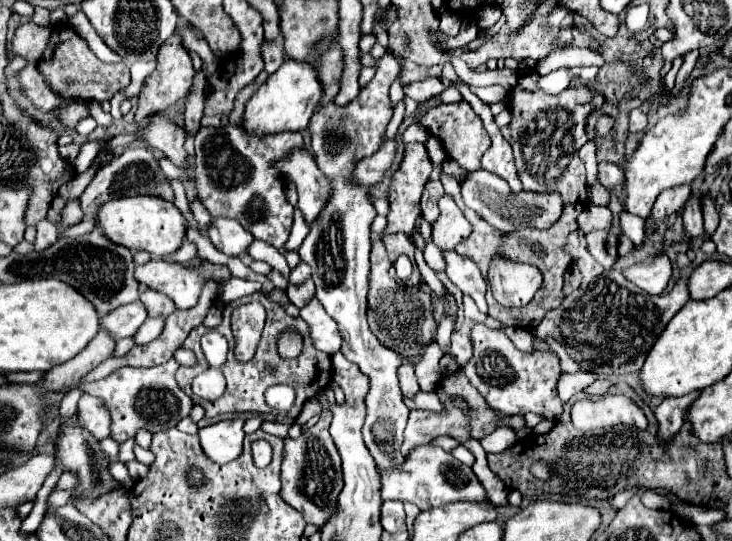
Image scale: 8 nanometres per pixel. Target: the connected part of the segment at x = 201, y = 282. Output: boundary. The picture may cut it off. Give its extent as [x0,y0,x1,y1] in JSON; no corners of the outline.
[135,258,231,308]

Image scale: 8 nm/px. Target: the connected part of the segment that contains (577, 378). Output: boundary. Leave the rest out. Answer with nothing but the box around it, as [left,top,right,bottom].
[559,371,597,402]

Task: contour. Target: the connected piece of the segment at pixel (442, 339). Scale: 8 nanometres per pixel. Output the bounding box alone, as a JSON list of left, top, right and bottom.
[435,318,453,354]

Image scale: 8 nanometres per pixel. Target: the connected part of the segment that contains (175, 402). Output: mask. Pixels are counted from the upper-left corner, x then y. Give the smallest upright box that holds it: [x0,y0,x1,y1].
[81,358,193,444]

